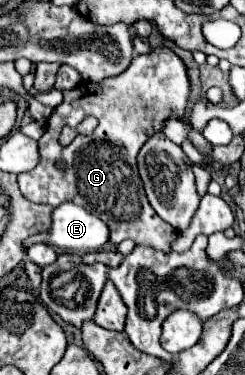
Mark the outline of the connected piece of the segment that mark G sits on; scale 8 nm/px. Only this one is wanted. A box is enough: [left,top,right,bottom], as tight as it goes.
[18,47,190,253]

